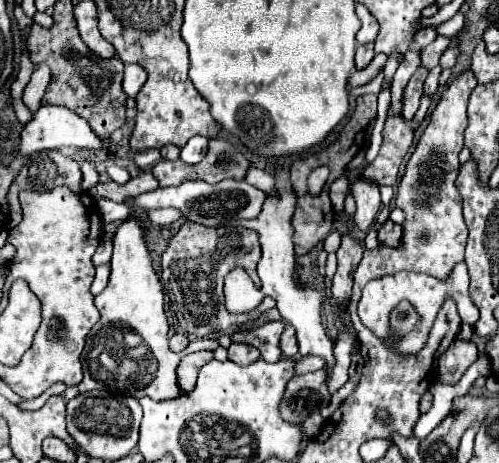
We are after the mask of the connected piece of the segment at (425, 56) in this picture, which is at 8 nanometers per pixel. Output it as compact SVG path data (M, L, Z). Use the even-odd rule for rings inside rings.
M438 35L438 39L434 43L430 43L428 47L424 47L420 51L420 61L422 61L422 67L426 69L434 69L438 65L438 59L440 55L446 51L446 47L450 45L450 39L448 37L442 37Z

